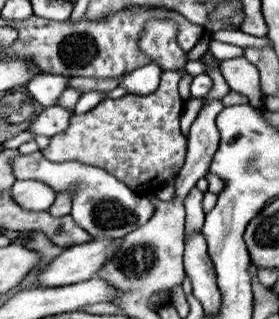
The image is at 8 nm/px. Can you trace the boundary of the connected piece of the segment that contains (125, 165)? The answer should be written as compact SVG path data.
M164 71L160 79L160 87L150 95L124 95L120 99L104 99L92 111L84 115L72 115L72 121L66 131L56 133L50 139L50 145L42 151L46 159L62 163L62 161L80 161L88 165L96 165L112 173L116 179L126 183L132 191L142 189L142 185L162 179L168 181L178 175L178 169L184 165L186 157L186 137L180 133L180 113L182 113L182 99L178 95L178 81L182 79L184 71Z

